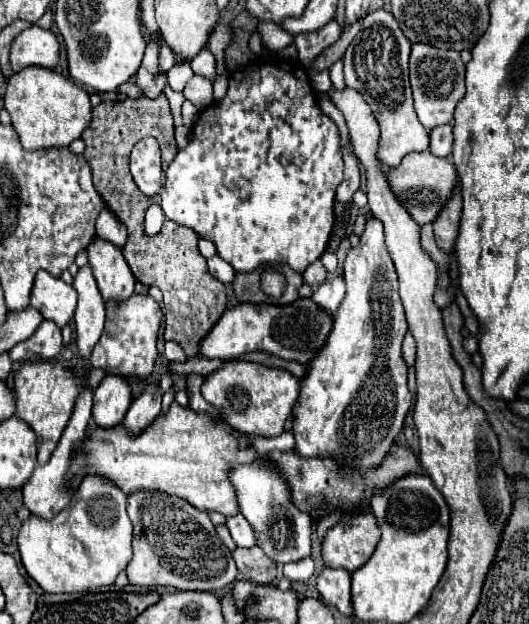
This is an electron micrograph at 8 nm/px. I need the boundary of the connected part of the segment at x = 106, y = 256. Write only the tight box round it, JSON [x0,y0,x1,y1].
[87,238,137,302]

